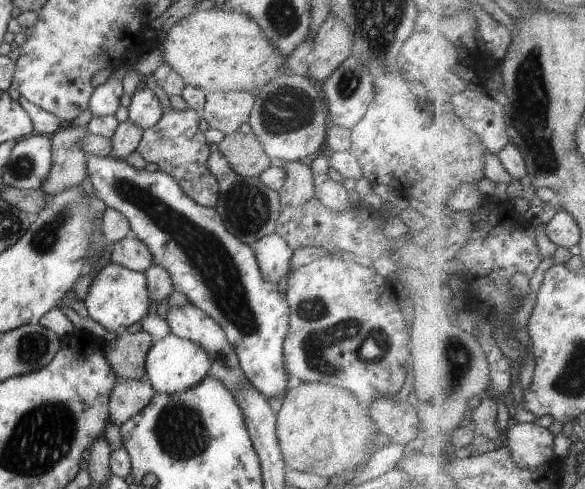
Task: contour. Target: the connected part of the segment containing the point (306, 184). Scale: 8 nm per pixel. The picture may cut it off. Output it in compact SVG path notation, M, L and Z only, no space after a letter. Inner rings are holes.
M298 160L285 161L286 174L283 186L278 192L280 206L298 205L314 196L314 182L309 165Z

